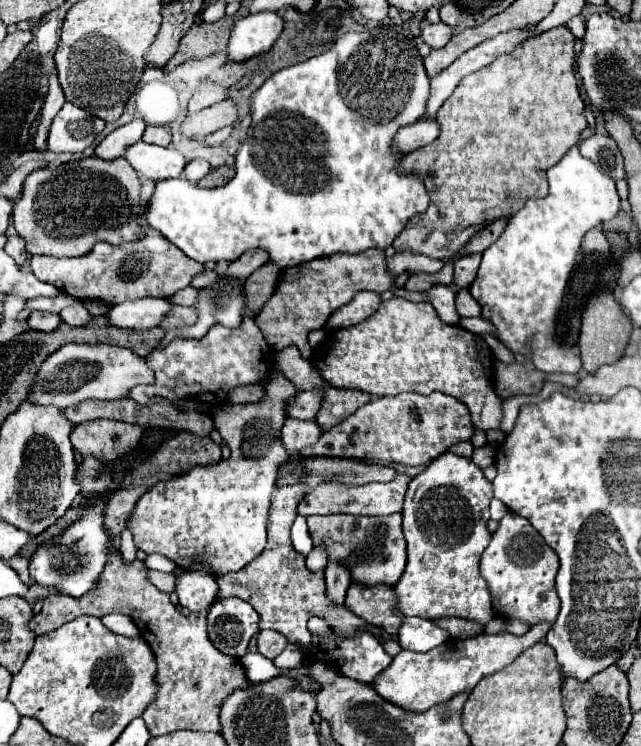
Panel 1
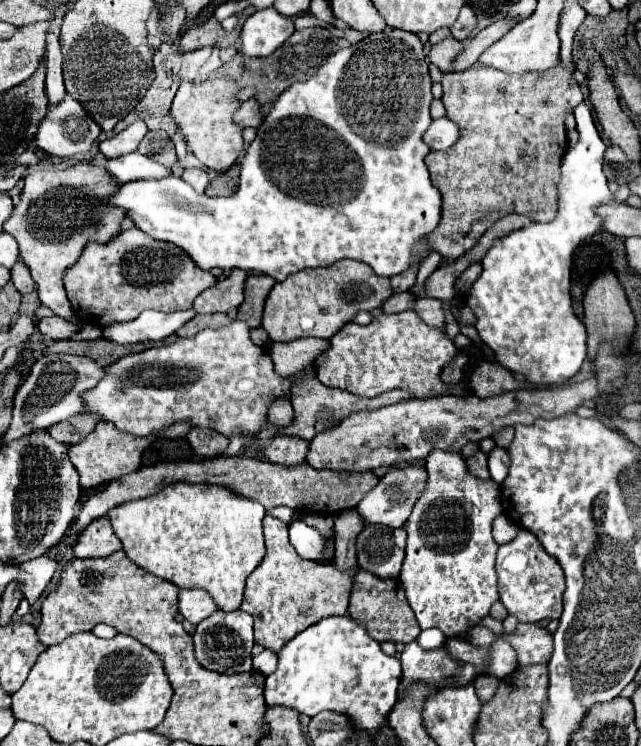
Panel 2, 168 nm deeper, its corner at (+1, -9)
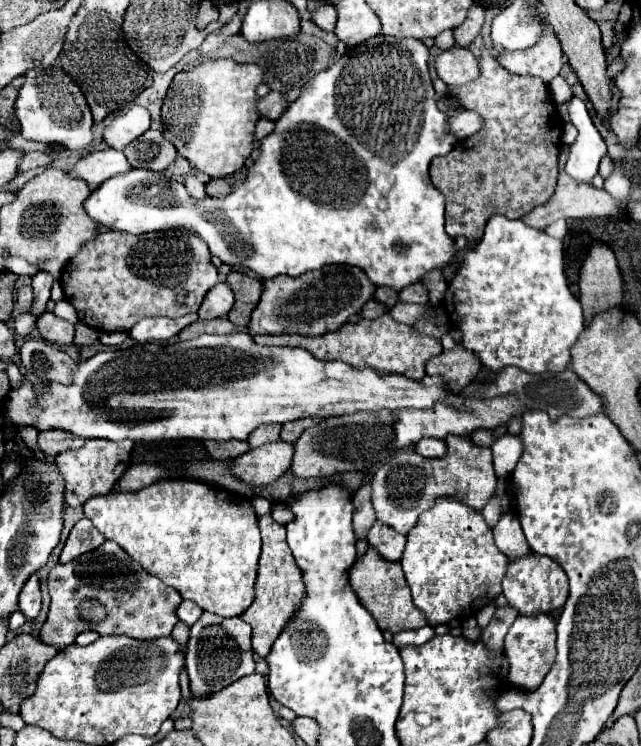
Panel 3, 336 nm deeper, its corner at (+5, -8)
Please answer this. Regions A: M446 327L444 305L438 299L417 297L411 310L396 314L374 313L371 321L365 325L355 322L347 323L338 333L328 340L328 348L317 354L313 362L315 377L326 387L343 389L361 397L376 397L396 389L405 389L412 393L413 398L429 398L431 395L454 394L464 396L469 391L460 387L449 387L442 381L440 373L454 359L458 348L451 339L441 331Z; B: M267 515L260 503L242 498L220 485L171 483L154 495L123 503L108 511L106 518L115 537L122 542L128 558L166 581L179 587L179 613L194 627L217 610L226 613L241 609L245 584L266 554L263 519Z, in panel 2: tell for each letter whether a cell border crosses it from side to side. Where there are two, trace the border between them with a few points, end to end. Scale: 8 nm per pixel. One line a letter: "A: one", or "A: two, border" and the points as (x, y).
A: two, border (410, 310), (413, 310), (428, 325), (440, 329)
B: two, border (180, 588), (201, 588), (210, 597), (217, 609)

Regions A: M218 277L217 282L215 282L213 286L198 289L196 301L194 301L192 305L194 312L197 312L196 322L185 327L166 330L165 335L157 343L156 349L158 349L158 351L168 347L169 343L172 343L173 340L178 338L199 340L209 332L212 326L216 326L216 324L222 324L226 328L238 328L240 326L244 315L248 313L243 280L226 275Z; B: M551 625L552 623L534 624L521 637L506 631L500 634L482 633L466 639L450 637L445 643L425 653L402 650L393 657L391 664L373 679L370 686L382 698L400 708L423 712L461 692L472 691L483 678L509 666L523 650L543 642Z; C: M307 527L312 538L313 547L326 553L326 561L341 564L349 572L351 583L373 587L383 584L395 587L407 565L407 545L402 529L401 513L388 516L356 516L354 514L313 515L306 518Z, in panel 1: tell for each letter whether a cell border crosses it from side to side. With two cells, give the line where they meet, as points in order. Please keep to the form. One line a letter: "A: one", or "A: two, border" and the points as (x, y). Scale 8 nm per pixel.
A: one
B: one
C: one

